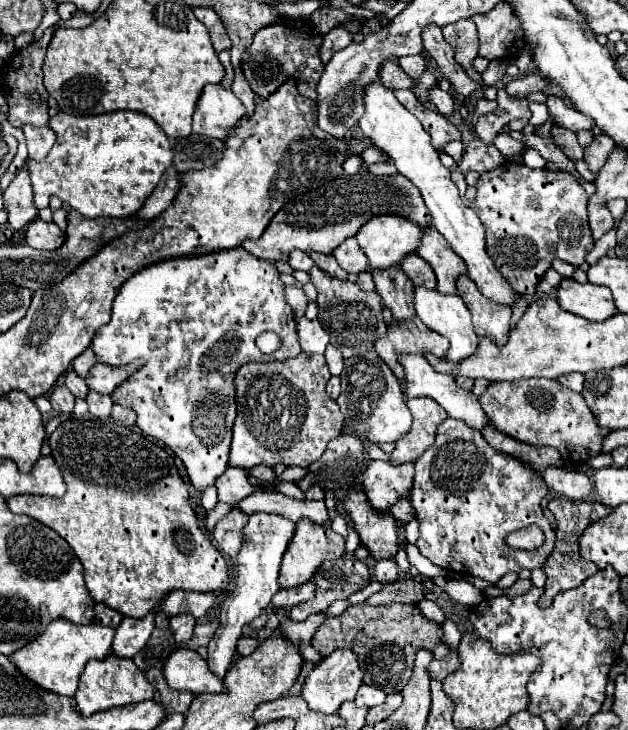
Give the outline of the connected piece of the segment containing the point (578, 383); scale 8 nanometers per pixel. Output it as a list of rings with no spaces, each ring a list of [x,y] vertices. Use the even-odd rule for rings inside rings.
[[[568,373],[568,375],[558,377],[558,381],[564,387],[568,387],[568,389],[572,389],[576,393],[582,393],[582,387],[584,387],[584,375],[582,373]]]

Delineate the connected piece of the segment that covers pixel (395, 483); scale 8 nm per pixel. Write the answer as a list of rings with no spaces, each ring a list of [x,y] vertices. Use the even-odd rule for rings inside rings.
[[[370,461],[364,471],[364,489],[376,509],[386,511],[398,497],[408,495],[414,479],[414,465],[392,465],[390,461]]]

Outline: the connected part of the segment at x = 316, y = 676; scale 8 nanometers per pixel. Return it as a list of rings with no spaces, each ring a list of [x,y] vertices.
[[[338,649],[332,655],[324,657],[304,679],[304,687],[302,687],[302,699],[308,703],[308,707],[312,711],[320,711],[320,713],[336,713],[340,703],[344,701],[352,701],[358,687],[362,685],[362,671],[358,667],[356,655],[352,651],[346,649]]]

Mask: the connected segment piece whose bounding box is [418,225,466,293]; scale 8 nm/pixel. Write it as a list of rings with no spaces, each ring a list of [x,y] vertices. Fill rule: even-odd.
[[[428,225],[422,231],[422,241],[418,247],[418,255],[430,263],[438,279],[440,293],[456,293],[456,279],[458,275],[466,273],[466,265],[458,255],[454,255],[452,247],[446,239],[436,231],[434,225]]]

